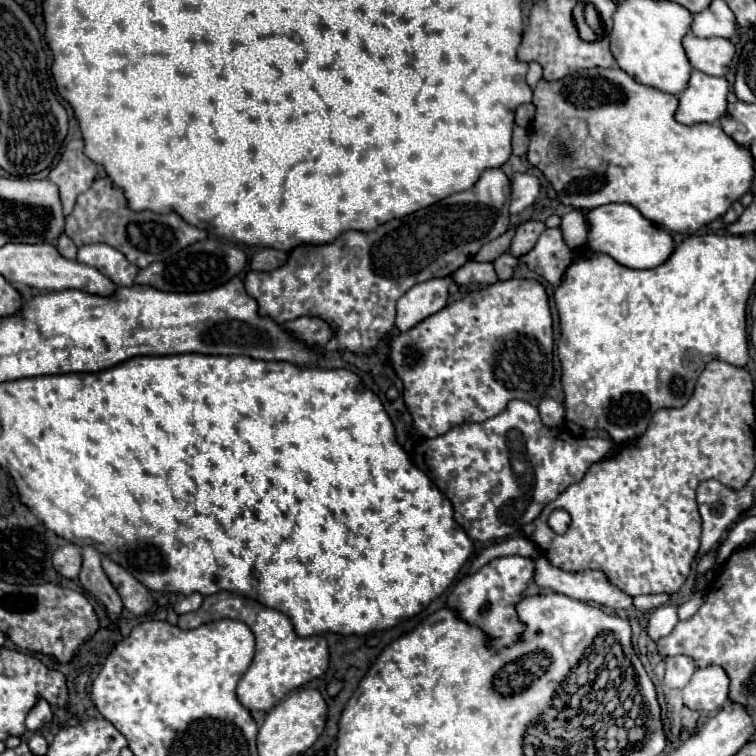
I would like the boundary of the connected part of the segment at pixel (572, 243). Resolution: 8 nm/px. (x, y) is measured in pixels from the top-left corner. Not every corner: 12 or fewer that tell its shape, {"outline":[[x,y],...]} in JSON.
{"outline":[[569,211],[561,231],[569,247],[585,245],[589,223],[585,211]]}

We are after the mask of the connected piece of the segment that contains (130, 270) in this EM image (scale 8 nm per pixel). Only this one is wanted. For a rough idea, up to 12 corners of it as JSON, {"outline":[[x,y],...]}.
{"outline":[[105,243],[79,247],[77,261],[95,267],[119,287],[139,271]]}

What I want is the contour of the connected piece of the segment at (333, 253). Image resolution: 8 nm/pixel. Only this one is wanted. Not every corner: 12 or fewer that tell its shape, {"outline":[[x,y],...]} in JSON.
{"outline":[[509,177],[369,233],[299,245],[245,289],[367,355],[395,303],[507,231]]}

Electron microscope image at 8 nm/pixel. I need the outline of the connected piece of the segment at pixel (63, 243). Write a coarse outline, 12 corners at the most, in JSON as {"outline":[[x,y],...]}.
{"outline":[[67,235],[59,237],[57,251],[75,259],[77,247]]}

